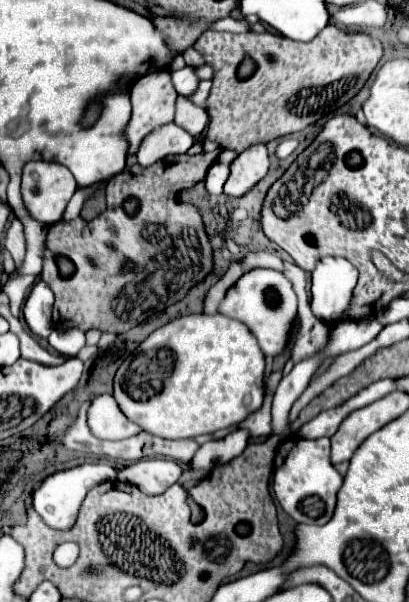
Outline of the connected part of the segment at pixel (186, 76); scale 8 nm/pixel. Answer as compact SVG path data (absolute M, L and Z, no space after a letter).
M188 65L177 71L170 71L170 76L176 92L183 97L192 95L200 82L194 73L194 67Z

